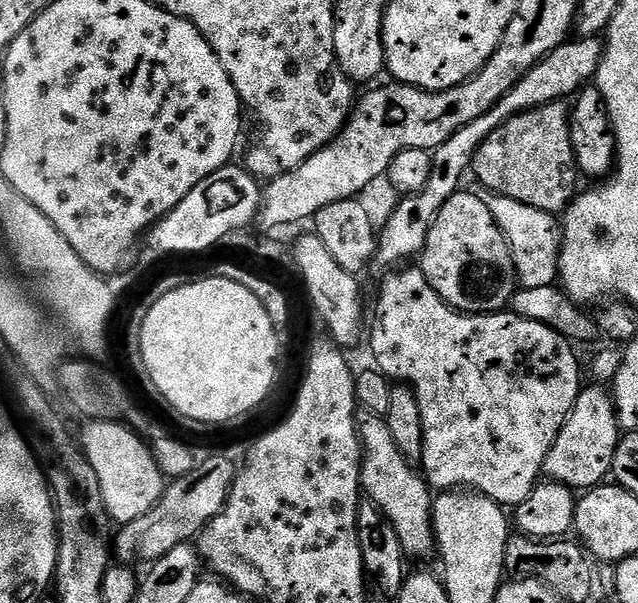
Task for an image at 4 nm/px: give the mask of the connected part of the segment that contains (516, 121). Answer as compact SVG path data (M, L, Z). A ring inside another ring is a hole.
M558 102L523 111L494 129L472 158L474 179L493 193L514 198L534 209L551 213L567 211L578 194L578 168L572 151L570 111L564 106Z

